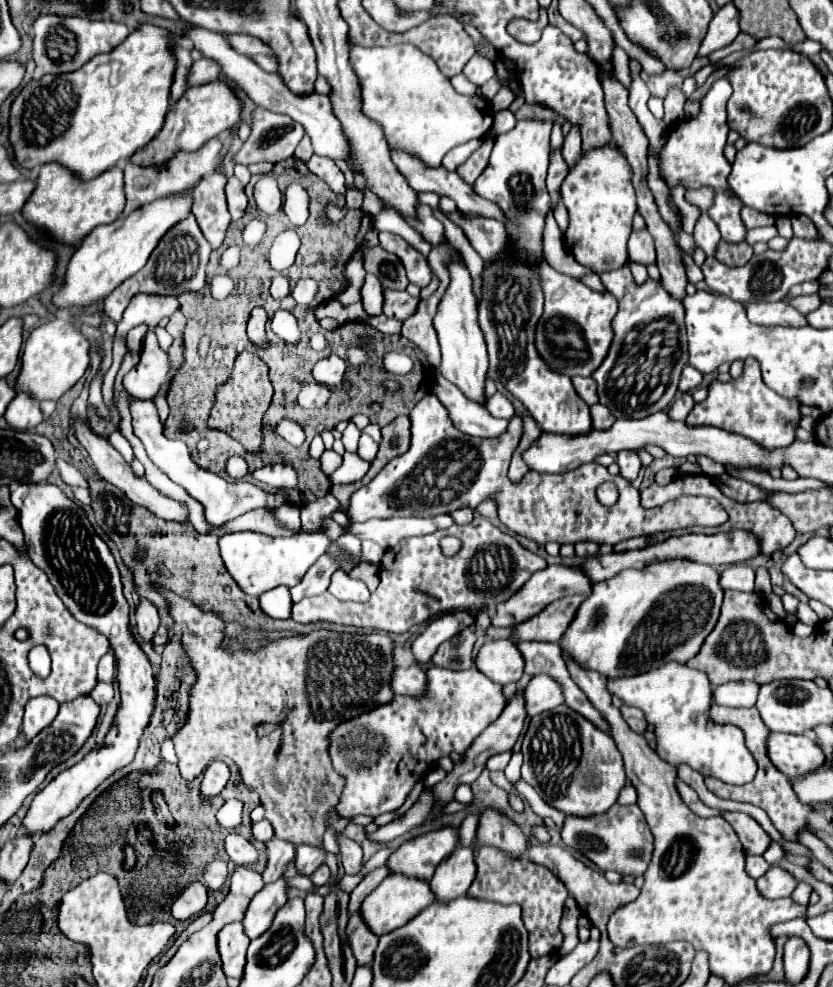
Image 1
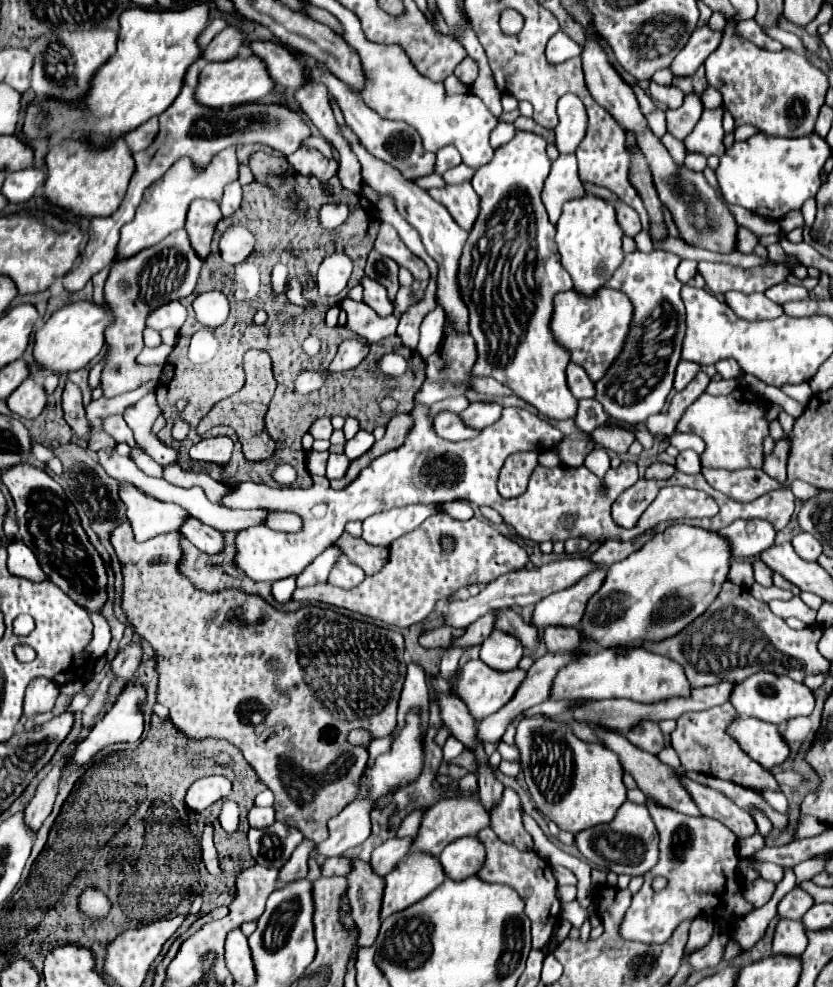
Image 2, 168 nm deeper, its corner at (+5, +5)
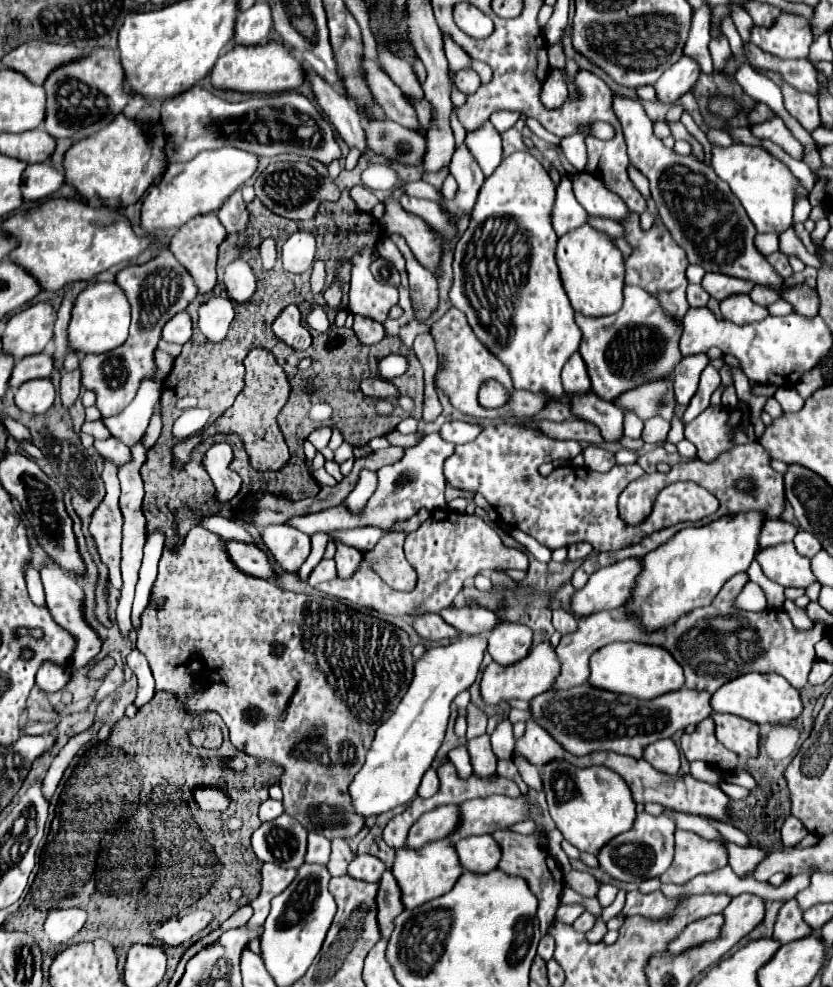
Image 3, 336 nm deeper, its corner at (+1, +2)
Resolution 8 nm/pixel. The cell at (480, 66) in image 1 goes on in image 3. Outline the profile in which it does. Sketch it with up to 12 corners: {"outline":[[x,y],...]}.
{"outline":[[474,69],[456,73],[456,87],[466,95],[480,87]]}

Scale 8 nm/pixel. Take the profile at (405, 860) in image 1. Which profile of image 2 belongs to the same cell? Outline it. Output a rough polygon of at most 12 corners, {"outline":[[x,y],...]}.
{"outline":[[478,796],[442,800],[420,824],[414,848],[432,856],[490,826]]}

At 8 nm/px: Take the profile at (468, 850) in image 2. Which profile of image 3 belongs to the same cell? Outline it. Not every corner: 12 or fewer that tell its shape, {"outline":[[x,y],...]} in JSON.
{"outline":[[490,835],[458,841],[462,867],[472,873],[494,871],[500,861]]}

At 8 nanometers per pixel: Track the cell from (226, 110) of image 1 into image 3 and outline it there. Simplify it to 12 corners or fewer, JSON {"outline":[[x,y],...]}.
{"outline":[[284,45],[234,47],[212,85],[238,93],[284,93],[304,83]]}

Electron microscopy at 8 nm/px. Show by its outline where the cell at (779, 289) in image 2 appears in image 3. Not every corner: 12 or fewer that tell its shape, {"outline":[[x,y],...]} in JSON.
{"outline":[[756,285],[750,299],[758,305],[772,305],[782,299],[778,289]]}

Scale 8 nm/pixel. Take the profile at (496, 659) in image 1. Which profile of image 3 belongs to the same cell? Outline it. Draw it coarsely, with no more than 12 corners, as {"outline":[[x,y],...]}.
{"outline":[[502,623],[488,635],[488,653],[500,665],[522,661],[532,631]]}

